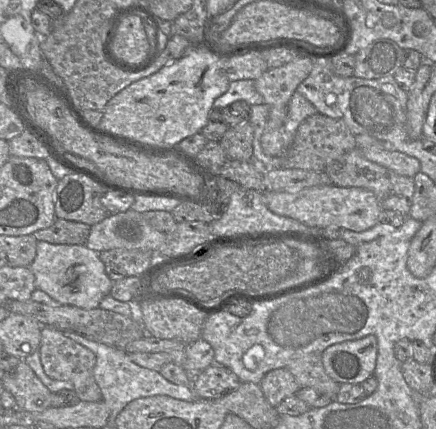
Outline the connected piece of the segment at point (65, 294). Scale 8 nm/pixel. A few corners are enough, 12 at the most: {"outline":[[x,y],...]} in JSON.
{"outline":[[37,241],[36,289],[97,308],[112,280],[86,245]]}

